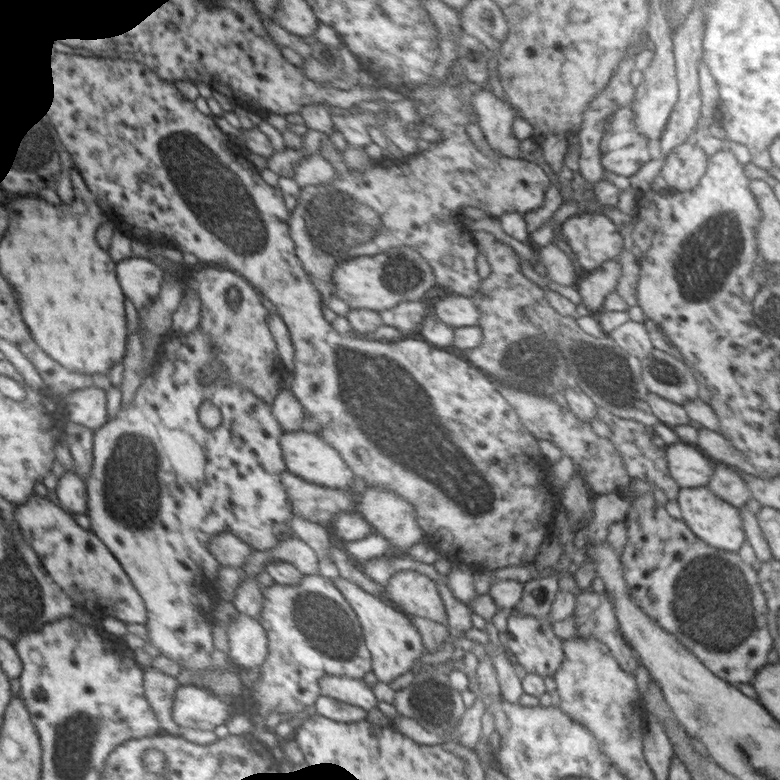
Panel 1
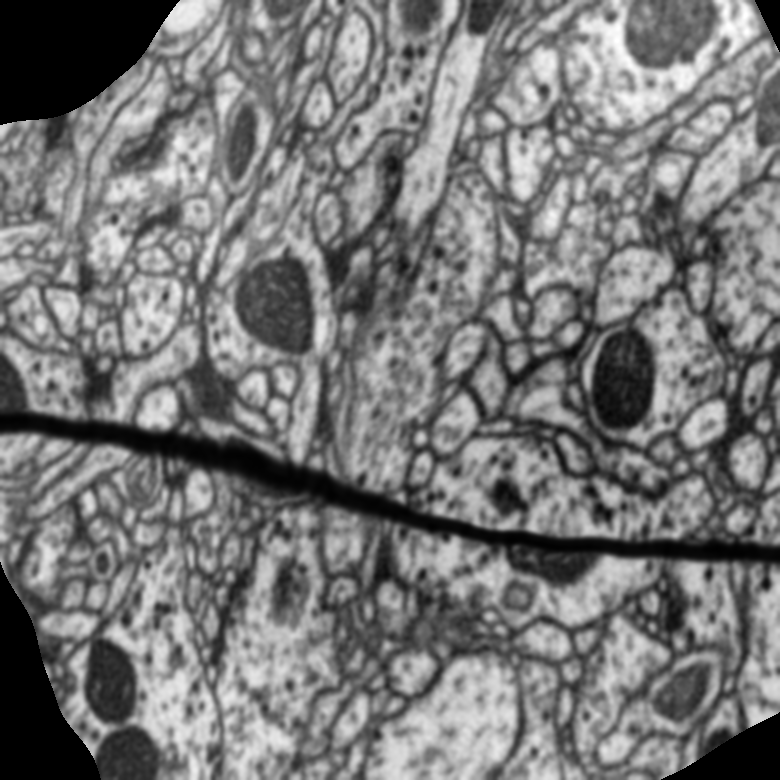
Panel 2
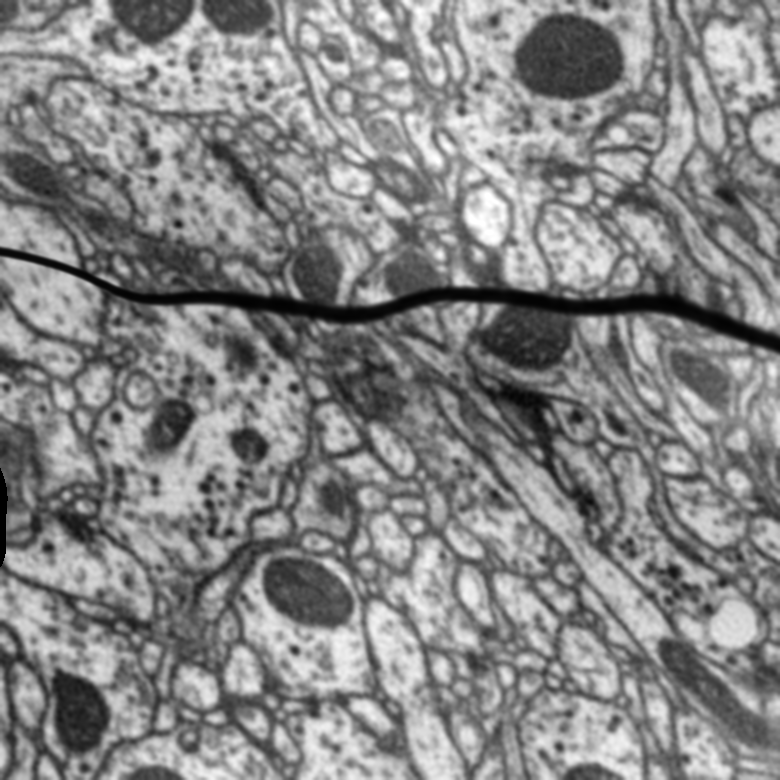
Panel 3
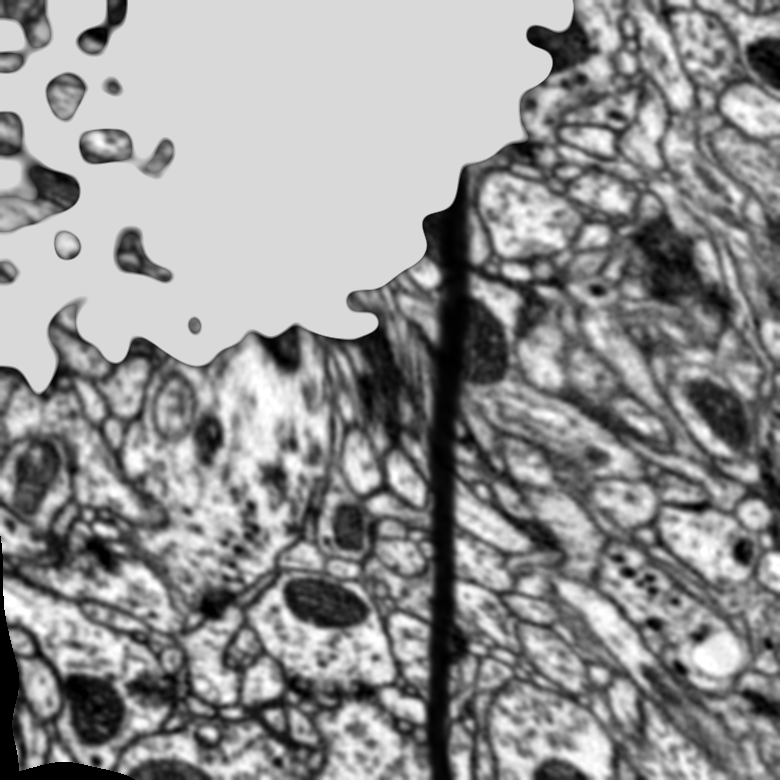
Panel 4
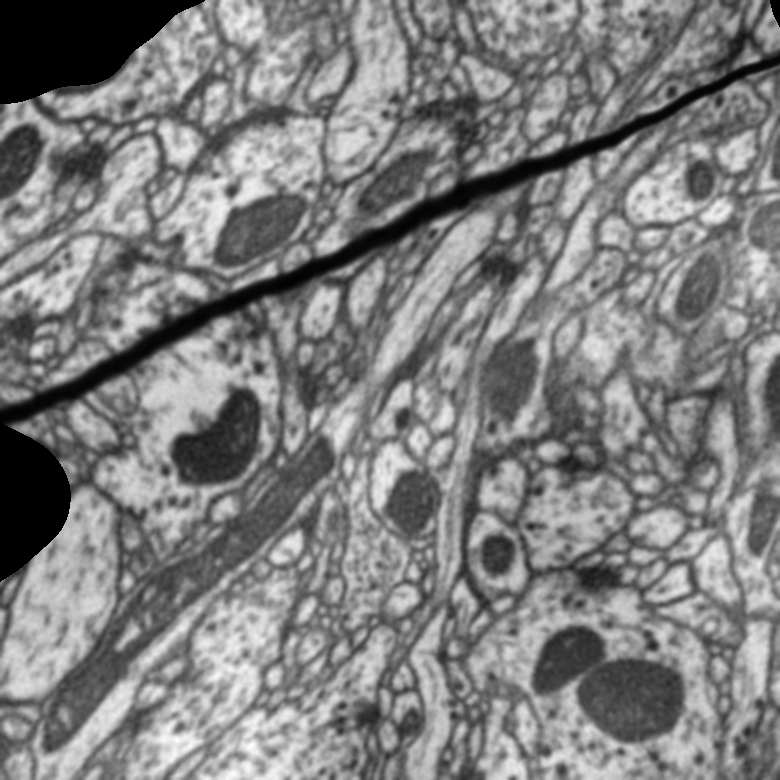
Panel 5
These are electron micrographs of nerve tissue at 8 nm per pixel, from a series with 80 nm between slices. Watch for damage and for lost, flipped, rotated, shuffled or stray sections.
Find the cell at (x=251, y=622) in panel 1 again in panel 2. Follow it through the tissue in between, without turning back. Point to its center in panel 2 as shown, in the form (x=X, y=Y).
(x=707, y=423)

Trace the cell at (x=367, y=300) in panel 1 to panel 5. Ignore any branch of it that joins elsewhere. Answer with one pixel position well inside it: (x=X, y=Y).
(x=404, y=497)

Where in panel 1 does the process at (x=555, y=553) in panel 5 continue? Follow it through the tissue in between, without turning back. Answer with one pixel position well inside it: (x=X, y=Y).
(x=595, y=240)

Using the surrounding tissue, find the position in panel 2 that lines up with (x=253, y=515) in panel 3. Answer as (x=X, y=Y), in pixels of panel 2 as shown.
(x=567, y=466)

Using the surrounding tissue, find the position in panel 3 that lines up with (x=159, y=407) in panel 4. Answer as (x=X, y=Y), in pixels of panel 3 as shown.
(x=128, y=395)

